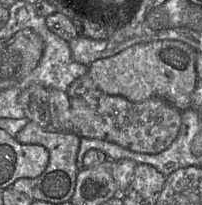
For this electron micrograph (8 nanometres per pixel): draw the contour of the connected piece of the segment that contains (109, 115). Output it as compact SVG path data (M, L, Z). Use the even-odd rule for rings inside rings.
M88 73L75 79L67 88L69 99L68 131L80 137L115 143L137 153L157 154L168 148L181 125L181 111L166 100L152 97L133 103L122 96L101 91Z

